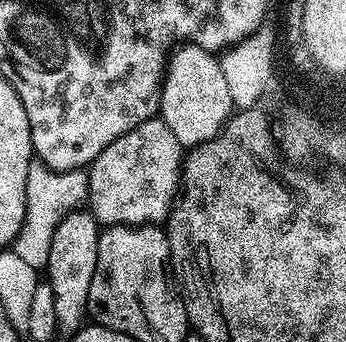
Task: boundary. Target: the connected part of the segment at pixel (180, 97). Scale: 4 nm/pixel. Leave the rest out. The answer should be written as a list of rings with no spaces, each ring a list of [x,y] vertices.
[[[190,43],[176,48],[167,64],[159,113],[169,131],[177,135],[180,145],[184,147],[200,145],[219,134],[233,115],[229,86],[219,66],[219,57]]]

